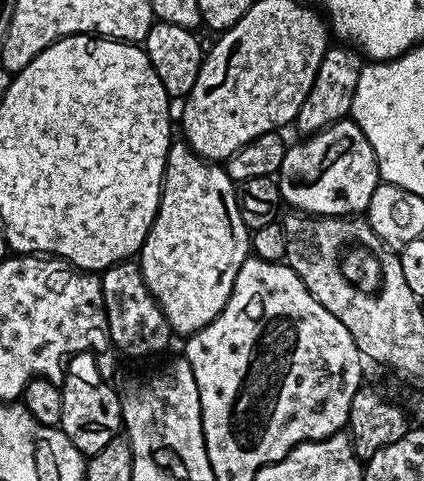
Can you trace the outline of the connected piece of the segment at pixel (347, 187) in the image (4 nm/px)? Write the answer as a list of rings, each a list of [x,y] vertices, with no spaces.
[[[346,117],[300,141],[294,147],[293,144],[286,146],[283,165],[275,176],[282,200],[292,210],[304,211],[307,215],[353,217],[368,212],[372,194],[382,177],[371,141],[363,137],[363,129]]]

